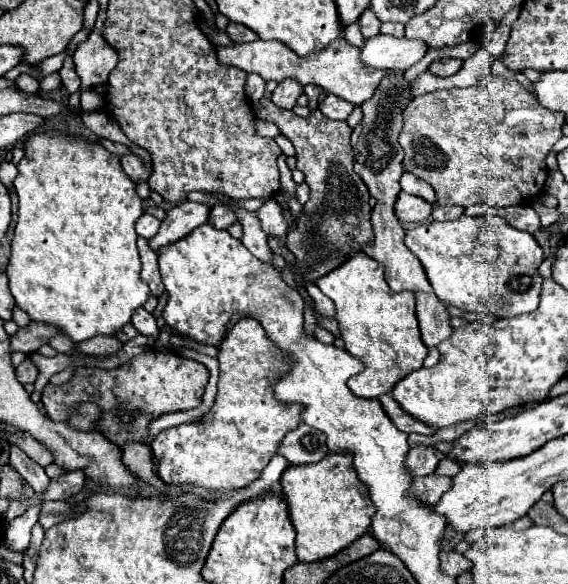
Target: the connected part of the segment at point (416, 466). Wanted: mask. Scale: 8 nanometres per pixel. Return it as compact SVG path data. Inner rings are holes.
M412 447L406 455L404 465L408 467L412 477L424 477L424 475L434 473L438 461L440 459L432 447Z

